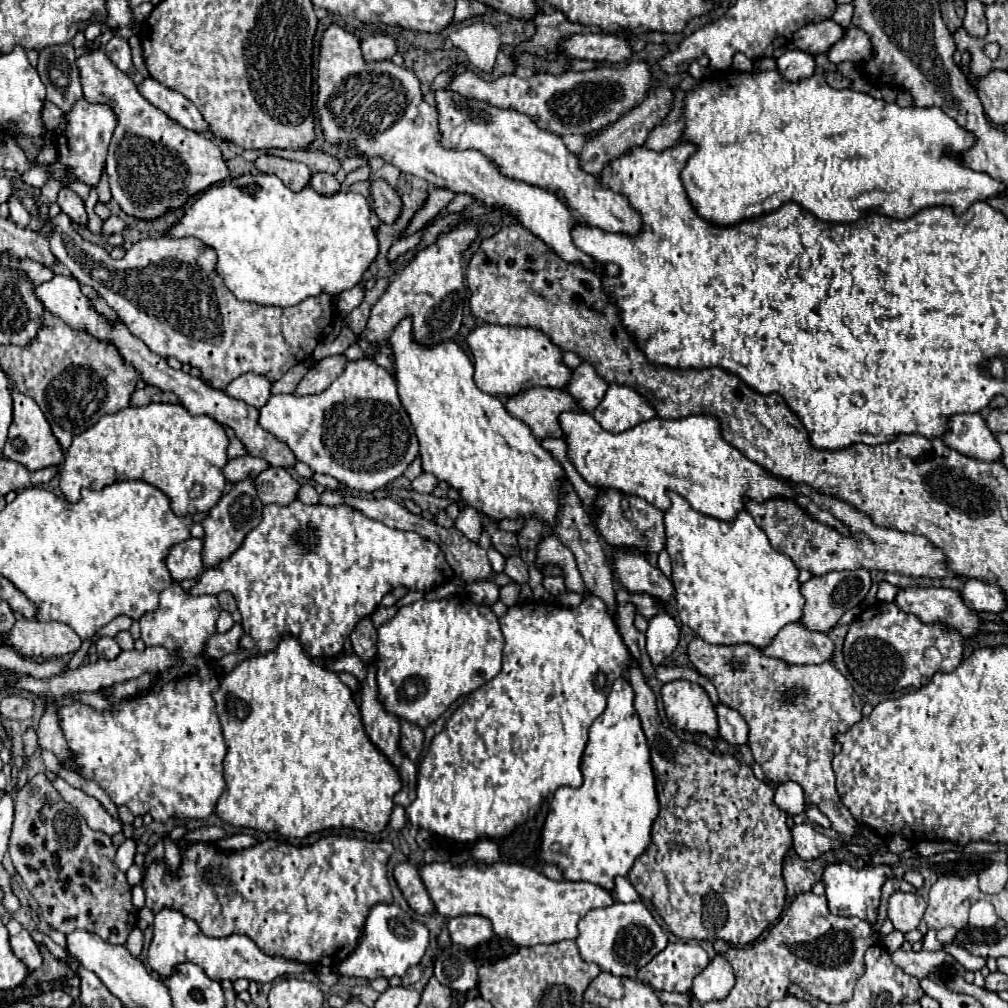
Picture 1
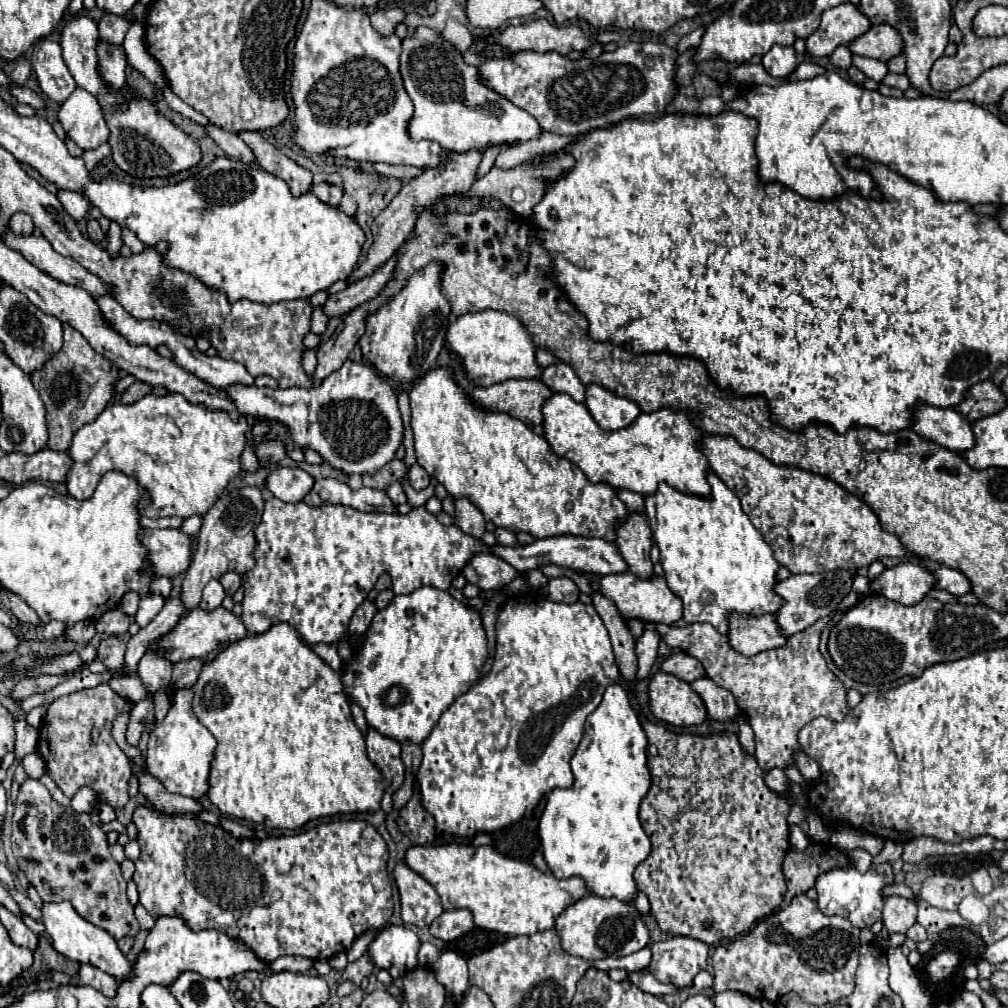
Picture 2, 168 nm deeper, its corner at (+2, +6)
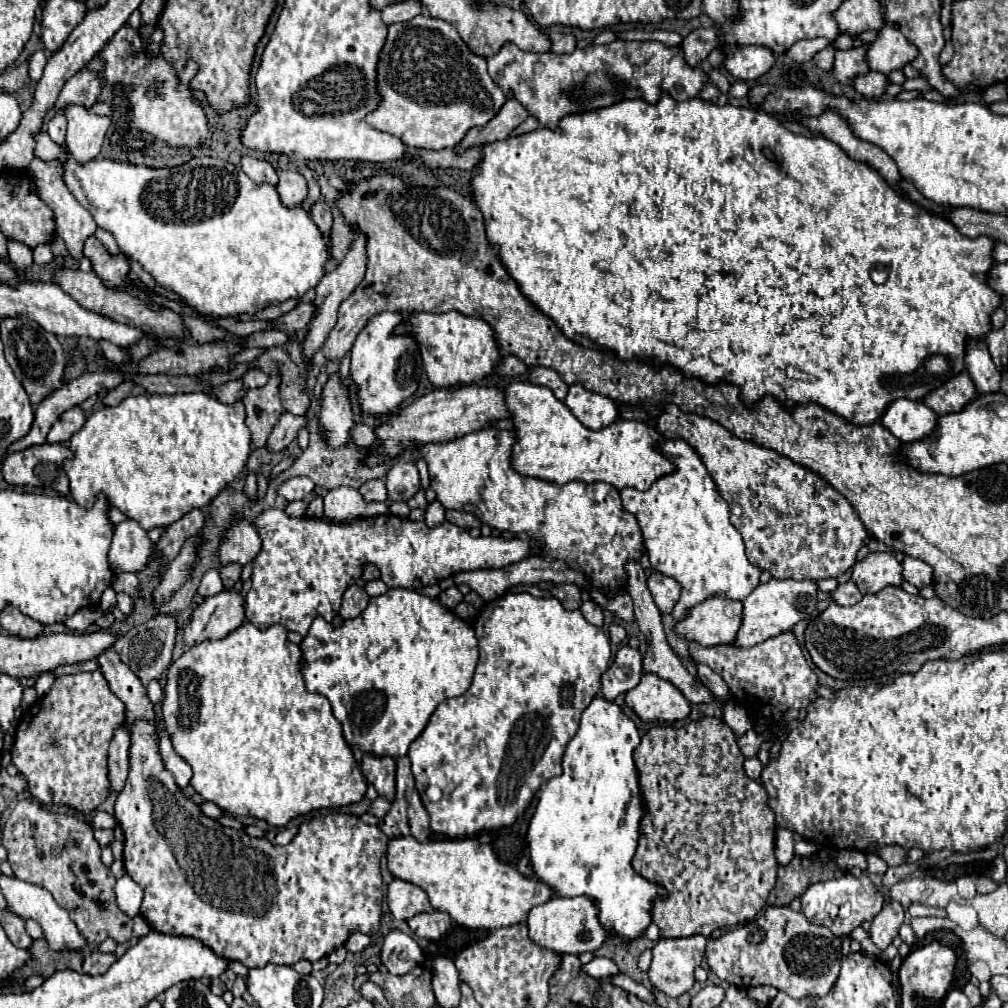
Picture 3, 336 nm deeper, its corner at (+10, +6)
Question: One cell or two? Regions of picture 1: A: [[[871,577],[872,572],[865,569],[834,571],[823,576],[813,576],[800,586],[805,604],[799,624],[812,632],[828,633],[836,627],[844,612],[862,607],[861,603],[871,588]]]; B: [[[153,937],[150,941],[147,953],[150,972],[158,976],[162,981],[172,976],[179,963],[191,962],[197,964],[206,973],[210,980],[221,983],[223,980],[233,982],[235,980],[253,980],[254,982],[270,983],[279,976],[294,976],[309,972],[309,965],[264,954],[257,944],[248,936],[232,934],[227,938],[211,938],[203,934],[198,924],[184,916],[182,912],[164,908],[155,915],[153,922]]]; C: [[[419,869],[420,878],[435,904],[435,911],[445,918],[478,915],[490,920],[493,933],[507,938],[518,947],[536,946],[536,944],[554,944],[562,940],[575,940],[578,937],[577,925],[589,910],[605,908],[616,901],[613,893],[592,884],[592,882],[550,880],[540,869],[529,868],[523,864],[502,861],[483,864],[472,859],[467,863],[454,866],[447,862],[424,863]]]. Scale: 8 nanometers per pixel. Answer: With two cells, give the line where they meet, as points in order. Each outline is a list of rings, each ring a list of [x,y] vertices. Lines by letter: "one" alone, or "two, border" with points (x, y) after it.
A: one
B: one
C: one

